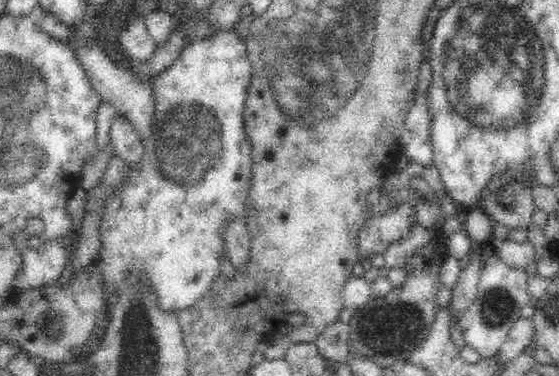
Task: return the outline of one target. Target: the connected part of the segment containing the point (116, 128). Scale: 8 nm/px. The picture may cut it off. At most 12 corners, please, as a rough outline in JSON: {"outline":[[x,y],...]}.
{"outline":[[112,119],[110,145],[136,167],[144,155],[134,123]]}

